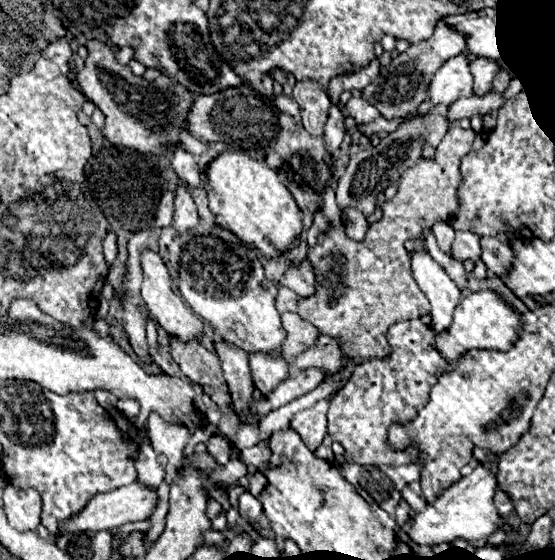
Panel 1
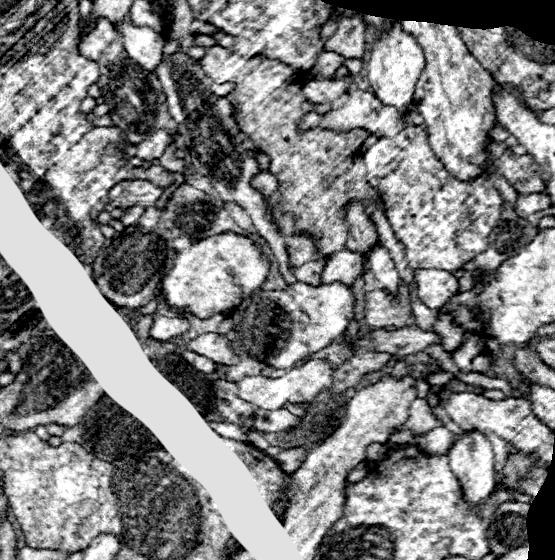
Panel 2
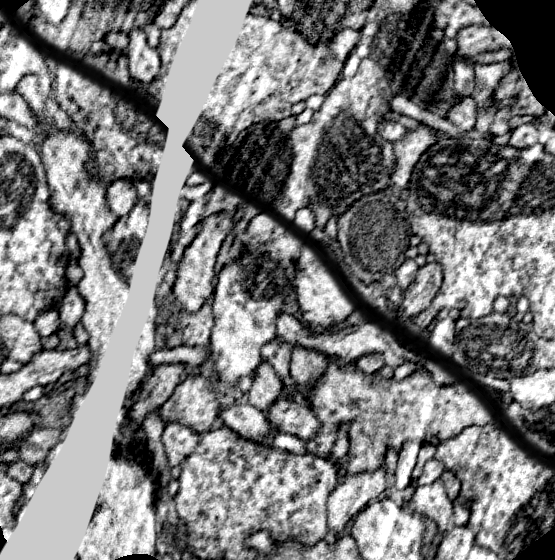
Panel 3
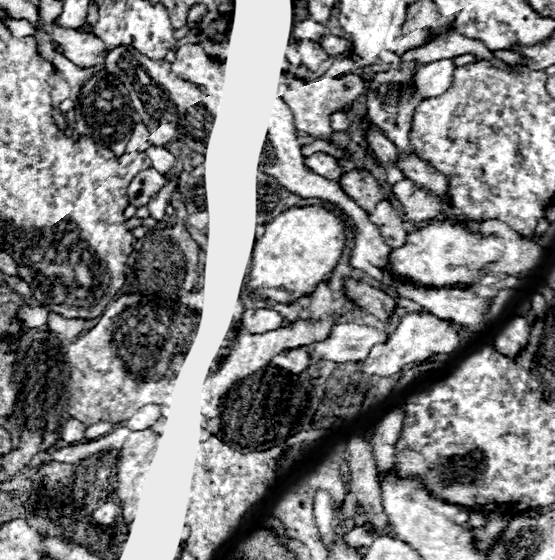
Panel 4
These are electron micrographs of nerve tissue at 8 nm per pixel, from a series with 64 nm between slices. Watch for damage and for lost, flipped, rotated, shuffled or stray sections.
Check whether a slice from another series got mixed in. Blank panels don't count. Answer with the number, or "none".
none

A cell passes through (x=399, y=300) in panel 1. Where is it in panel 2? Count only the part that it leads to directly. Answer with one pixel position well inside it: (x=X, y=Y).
(x=318, y=179)

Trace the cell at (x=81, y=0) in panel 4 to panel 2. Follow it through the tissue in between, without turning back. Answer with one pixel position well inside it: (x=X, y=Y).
(x=114, y=6)

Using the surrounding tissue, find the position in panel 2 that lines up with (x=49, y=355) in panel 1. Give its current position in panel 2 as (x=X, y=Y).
(x=304, y=516)

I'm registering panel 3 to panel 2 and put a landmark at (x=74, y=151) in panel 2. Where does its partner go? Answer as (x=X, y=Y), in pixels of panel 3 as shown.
(x=494, y=266)

